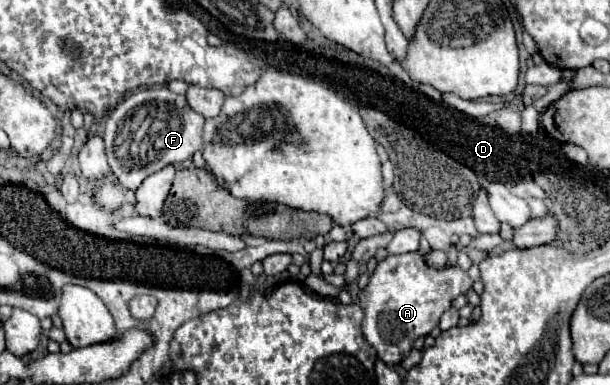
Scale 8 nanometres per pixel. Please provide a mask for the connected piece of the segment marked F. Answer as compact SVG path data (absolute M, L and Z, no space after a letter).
M165 85L137 89L111 111L103 141L109 167L117 181L129 191L137 191L145 177L171 163L189 159L203 147L203 117L195 113L183 95L171 93Z

